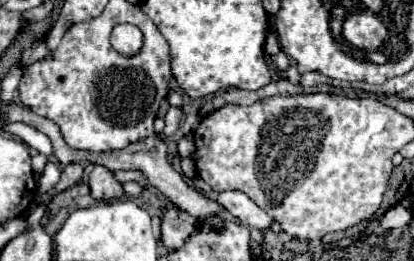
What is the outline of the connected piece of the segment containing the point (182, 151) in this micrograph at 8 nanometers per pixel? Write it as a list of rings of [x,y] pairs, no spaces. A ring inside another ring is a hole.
[[[183,136],[179,142],[177,142],[177,154],[181,158],[191,158],[195,154],[195,144],[193,144],[193,138],[189,136]]]

